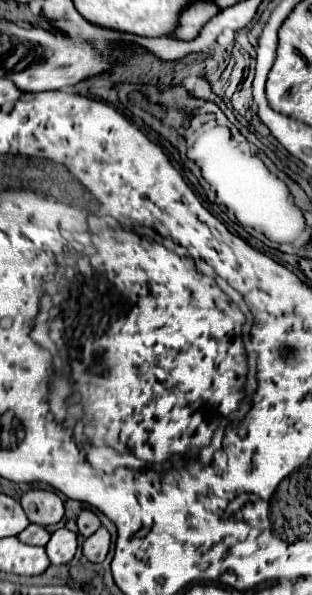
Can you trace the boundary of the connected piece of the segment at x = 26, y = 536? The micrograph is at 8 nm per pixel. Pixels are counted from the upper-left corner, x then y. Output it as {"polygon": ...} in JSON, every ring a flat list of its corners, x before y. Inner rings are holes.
{"polygon":[[31,523,23,533,19,533,17,535,19,537,19,541,23,541,23,543,27,543,27,545,37,545,37,547,45,547,47,545,47,541,49,541,49,531,45,529,45,527,41,527,41,525,35,525,35,523]]}

